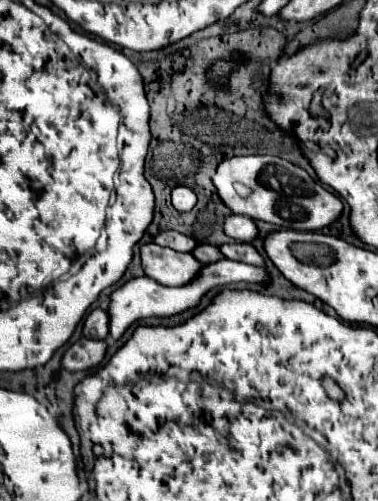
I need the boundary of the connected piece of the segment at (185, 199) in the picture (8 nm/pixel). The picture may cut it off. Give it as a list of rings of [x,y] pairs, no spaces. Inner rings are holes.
[[[177,186],[177,188],[173,188],[173,192],[171,192],[171,196],[173,196],[173,206],[179,210],[179,212],[189,212],[193,206],[195,206],[195,192],[191,190],[191,188],[187,188],[187,186]]]

